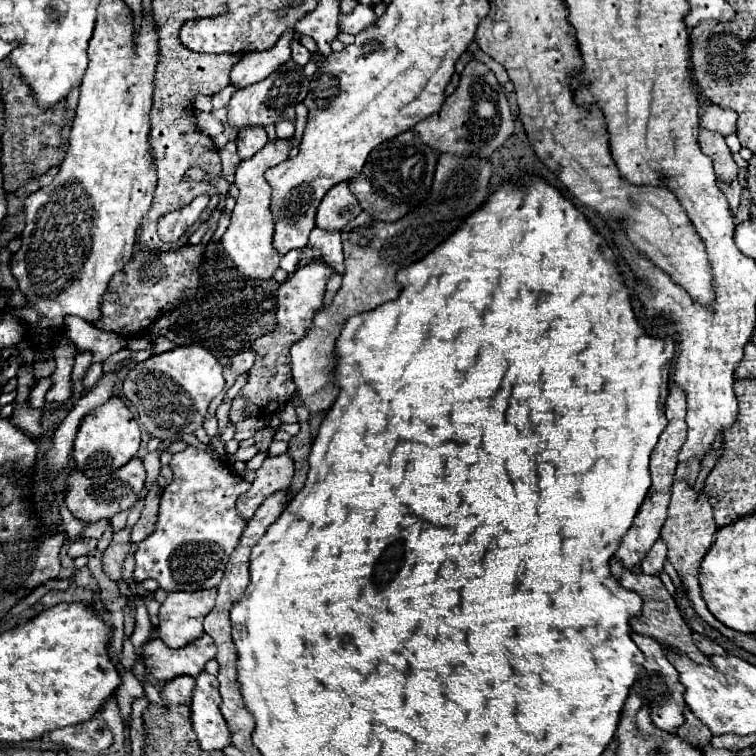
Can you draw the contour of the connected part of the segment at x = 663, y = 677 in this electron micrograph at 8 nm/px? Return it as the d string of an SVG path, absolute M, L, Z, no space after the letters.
M630 633L634 643L644 651L644 671L642 675L636 679L636 683L632 685L632 691L638 693L648 705L650 705L650 711L652 711L652 721L656 727L668 731L668 733L676 733L676 729L684 723L684 685L680 683L678 679L678 671L674 669L674 665L666 659L660 643L652 637L644 637L644 635L638 635L638 633Z

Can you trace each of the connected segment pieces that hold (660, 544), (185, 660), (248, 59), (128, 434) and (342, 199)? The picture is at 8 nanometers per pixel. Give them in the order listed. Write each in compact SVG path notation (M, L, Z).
M658 539L658 541L652 545L652 549L648 551L648 555L642 559L642 563L640 563L642 571L644 571L644 573L650 573L650 575L660 573L660 571L662 571L662 565L664 565L664 561L666 561L666 551L668 551L666 543L664 543L662 539Z
M204 635L180 649L166 647L162 639L150 639L144 645L144 655L142 655L148 673L158 681L170 681L178 675L198 677L204 671L204 665L214 657L216 657L216 647L210 635Z
M287 30L278 43L268 51L252 51L246 53L230 71L230 85L242 89L246 85L254 85L266 79L272 71L276 71L282 63L290 59L290 41L294 39L294 31Z
M110 397L104 405L92 409L80 423L74 441L74 459L78 469L88 477L108 475L126 465L140 447L140 427L132 411L120 397Z
M338 183L322 199L316 213L316 227L326 231L342 231L362 211L356 197L350 193L348 183Z

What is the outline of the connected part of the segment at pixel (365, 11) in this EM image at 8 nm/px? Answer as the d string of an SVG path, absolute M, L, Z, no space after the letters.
M356 5L356 9L342 17L340 19L340 31L342 33L352 33L352 35L358 35L360 31L364 31L366 27L374 25L376 21L376 15L374 15L374 9L372 7L366 7L366 5Z

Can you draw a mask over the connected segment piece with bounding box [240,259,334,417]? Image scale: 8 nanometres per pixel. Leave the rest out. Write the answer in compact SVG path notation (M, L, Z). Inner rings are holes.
M316 259L316 261L310 261L306 267L298 269L294 275L288 277L288 281L280 285L278 311L276 311L278 327L272 333L262 335L260 339L252 343L252 349L256 351L256 363L250 369L248 383L240 391L248 401L248 415L268 417L276 413L276 409L294 395L296 385L294 385L292 367L290 367L290 347L298 343L298 339L304 339L306 331L312 327L314 313L322 307L326 283L332 273L334 271L326 261Z

